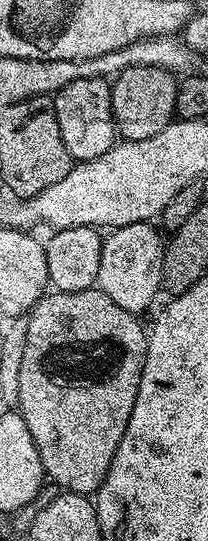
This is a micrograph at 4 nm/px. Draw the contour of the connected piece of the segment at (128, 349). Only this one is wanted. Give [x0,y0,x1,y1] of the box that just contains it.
[16,289,147,493]

